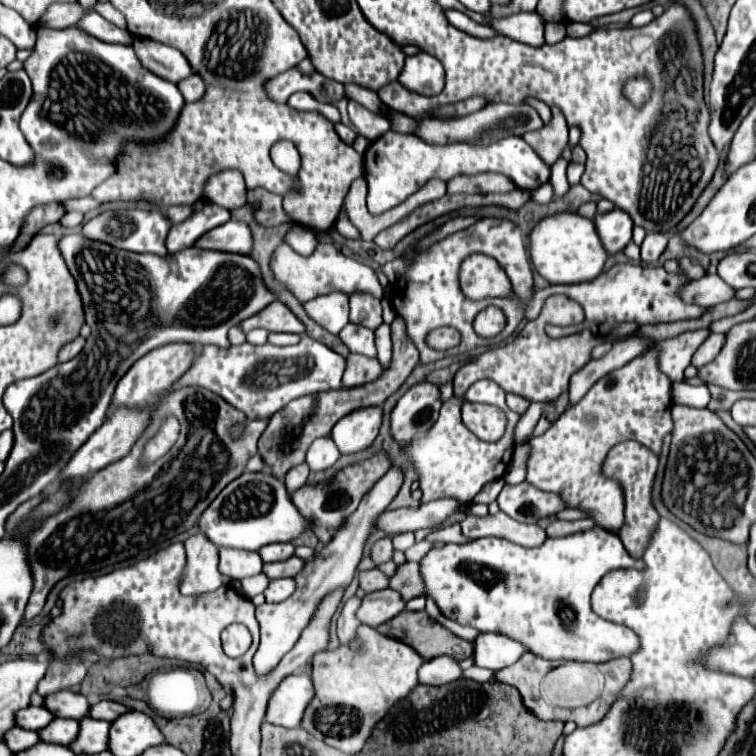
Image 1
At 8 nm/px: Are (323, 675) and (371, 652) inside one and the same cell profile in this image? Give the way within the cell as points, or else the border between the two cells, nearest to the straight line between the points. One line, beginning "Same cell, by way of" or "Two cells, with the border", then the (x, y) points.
Same cell, by way of (349, 673)

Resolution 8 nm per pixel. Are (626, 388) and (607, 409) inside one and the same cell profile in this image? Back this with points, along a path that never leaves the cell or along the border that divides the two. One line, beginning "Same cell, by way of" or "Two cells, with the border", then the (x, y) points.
Same cell, by way of (612, 397)

